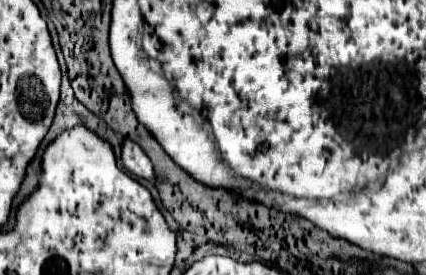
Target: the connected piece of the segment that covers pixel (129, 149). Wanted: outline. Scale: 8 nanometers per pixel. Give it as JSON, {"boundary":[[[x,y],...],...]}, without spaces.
{"boundary":[[[123,140],[123,166],[139,176],[139,178],[145,178],[145,180],[155,180],[155,172],[153,172],[153,164],[151,160],[147,158],[147,154],[141,150],[139,144],[131,142],[131,140]]]}

